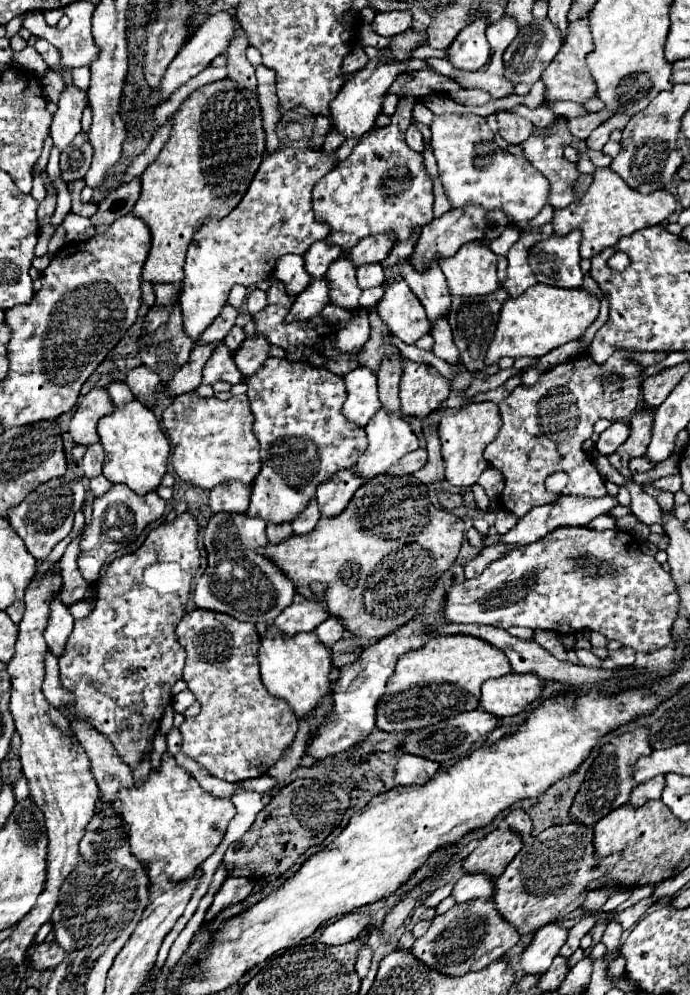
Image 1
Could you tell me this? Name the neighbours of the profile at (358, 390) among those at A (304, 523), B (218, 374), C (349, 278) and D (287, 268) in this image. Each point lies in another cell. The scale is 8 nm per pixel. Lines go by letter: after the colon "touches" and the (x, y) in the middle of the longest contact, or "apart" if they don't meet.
A: apart
B: apart
C: apart
D: apart

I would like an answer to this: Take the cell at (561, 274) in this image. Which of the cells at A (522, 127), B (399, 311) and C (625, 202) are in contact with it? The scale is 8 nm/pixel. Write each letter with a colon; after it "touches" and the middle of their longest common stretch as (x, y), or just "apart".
A: apart
B: apart
C: touches (579, 240)

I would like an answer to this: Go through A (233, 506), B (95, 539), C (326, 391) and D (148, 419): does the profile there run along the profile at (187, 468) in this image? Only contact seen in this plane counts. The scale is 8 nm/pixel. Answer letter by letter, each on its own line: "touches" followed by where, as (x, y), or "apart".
A: touches (231, 481)
B: apart
C: touches (254, 436)
D: touches (169, 442)

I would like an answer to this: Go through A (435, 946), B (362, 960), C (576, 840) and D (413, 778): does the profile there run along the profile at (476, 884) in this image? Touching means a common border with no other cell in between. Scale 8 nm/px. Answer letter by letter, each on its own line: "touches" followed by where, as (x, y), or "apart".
A: touches (473, 900)
B: apart
C: touches (492, 889)
D: apart

